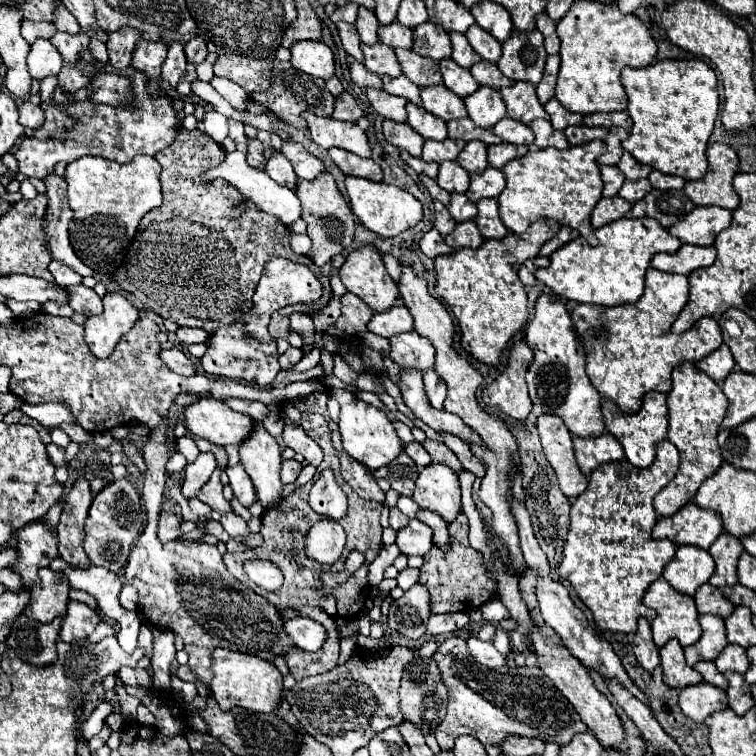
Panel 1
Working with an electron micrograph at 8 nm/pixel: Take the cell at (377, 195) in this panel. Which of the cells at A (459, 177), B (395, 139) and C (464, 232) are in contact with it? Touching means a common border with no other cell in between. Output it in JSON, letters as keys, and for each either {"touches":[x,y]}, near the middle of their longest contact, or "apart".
{"A":"apart","B":"apart","C":"apart"}

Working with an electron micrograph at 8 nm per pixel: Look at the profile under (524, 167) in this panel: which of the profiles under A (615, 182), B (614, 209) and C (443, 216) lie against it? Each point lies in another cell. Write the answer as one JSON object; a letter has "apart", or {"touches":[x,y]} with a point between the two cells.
{"A":{"touches":[602,180]},"B":{"touches":[591,212]},"C":"apart"}

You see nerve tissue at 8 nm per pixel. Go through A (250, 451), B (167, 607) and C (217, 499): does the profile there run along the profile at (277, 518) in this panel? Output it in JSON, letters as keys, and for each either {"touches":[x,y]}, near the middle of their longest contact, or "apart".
{"A":{"touches":[275,505]},"B":{"touches":[269,602]},"C":"apart"}

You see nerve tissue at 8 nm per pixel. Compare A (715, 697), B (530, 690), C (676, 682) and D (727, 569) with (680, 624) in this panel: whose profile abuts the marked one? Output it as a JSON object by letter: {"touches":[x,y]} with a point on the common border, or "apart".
{"A":"apart","B":"apart","C":{"touches":[671,640]},"D":"apart"}

